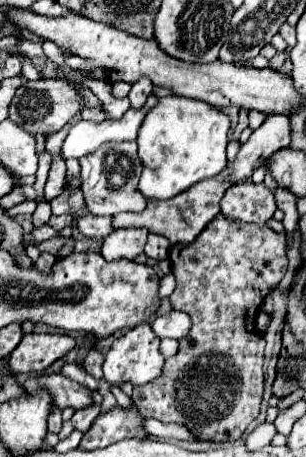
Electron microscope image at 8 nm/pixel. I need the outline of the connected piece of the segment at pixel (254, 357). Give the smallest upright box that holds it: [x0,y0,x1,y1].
[132,213,286,441]

